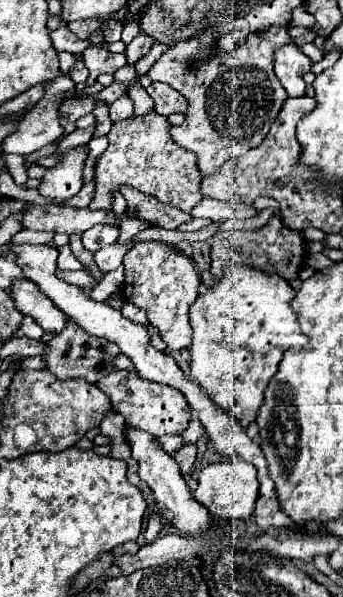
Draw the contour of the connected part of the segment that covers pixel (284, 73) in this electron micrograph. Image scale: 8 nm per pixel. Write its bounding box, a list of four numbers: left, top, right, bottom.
[274,43,312,95]

